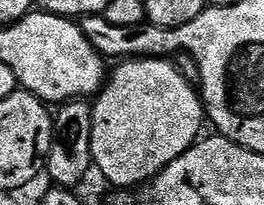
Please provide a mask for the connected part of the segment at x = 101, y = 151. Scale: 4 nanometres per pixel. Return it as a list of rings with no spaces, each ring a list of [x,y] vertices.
[[[141,57],[139,59],[128,59],[120,65],[116,70],[111,70],[110,76],[107,78],[106,84],[100,90],[92,105],[92,160],[95,168],[100,168],[100,173],[112,185],[140,185],[143,181],[151,182],[157,173],[166,168],[176,157],[182,156],[187,149],[192,148],[197,141],[201,140],[202,134],[206,129],[206,110],[201,94],[198,92],[197,86],[183,78],[179,71],[168,59],[158,57]]]

